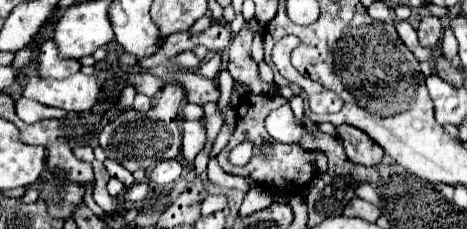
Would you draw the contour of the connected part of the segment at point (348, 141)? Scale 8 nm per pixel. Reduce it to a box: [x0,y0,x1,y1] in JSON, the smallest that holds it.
[336,125,384,167]

